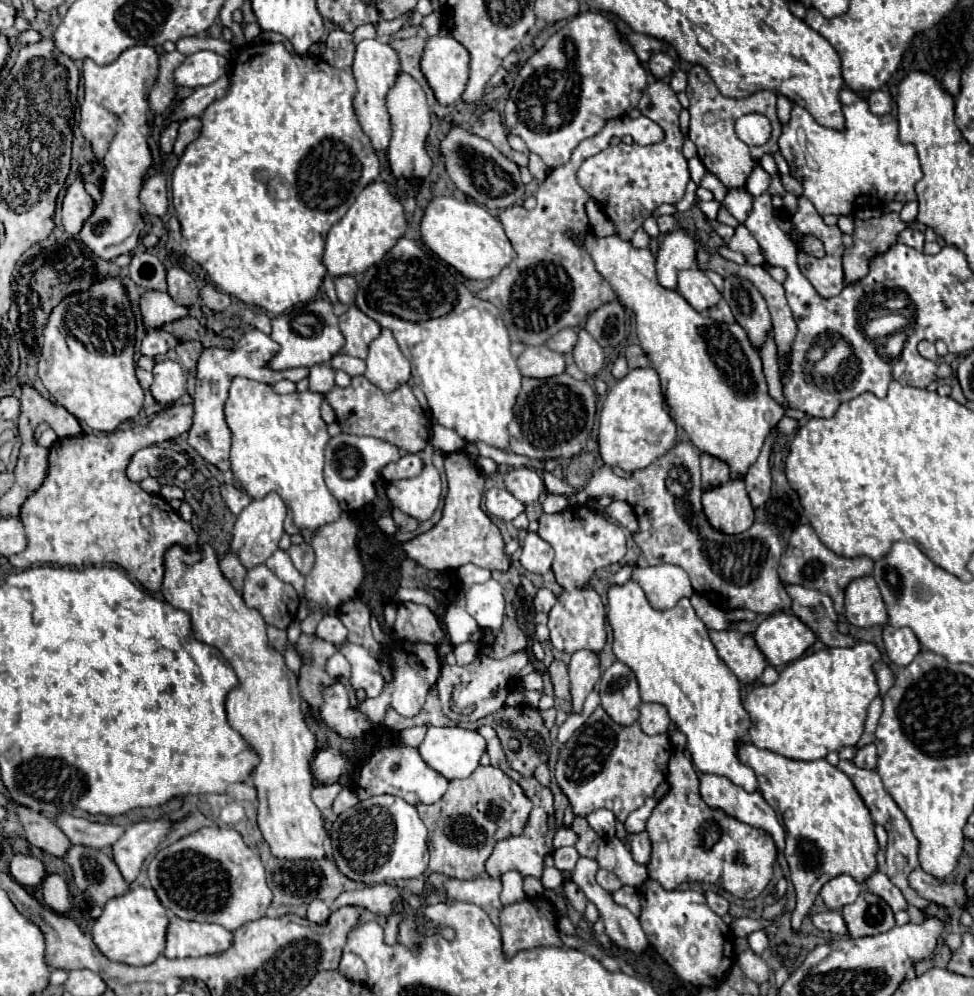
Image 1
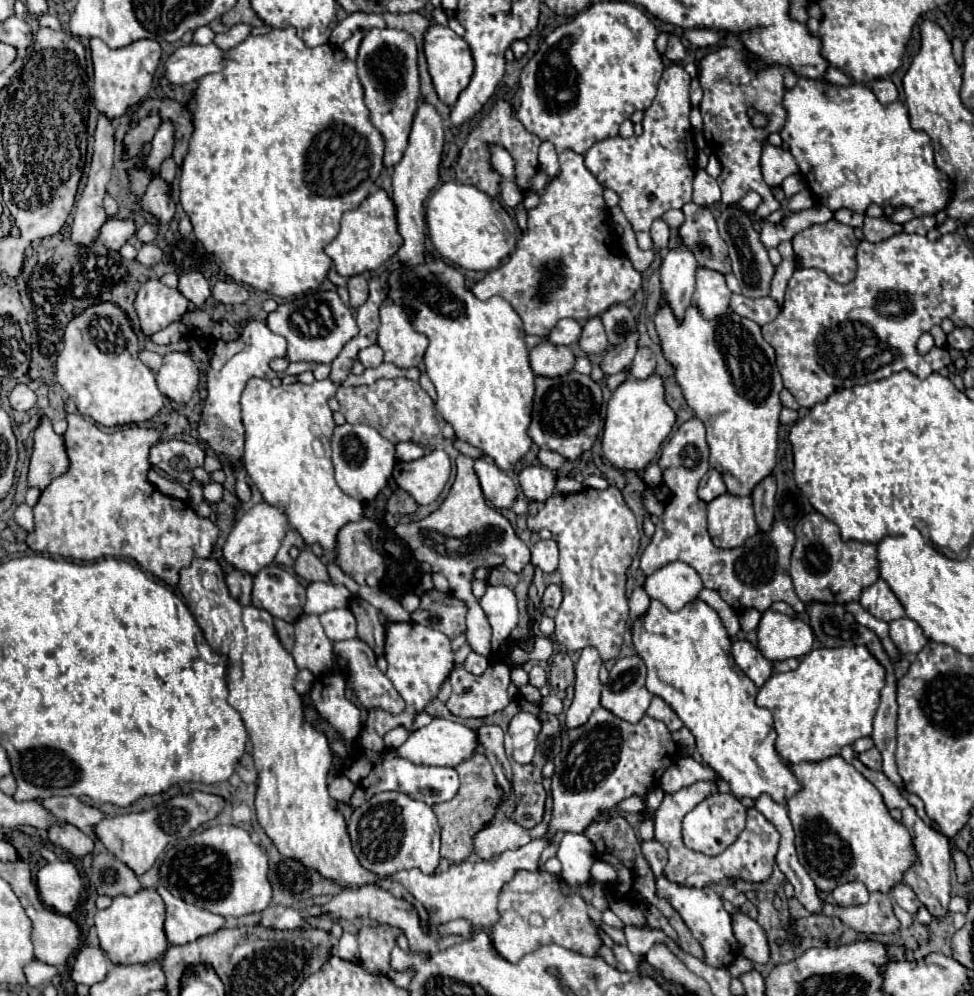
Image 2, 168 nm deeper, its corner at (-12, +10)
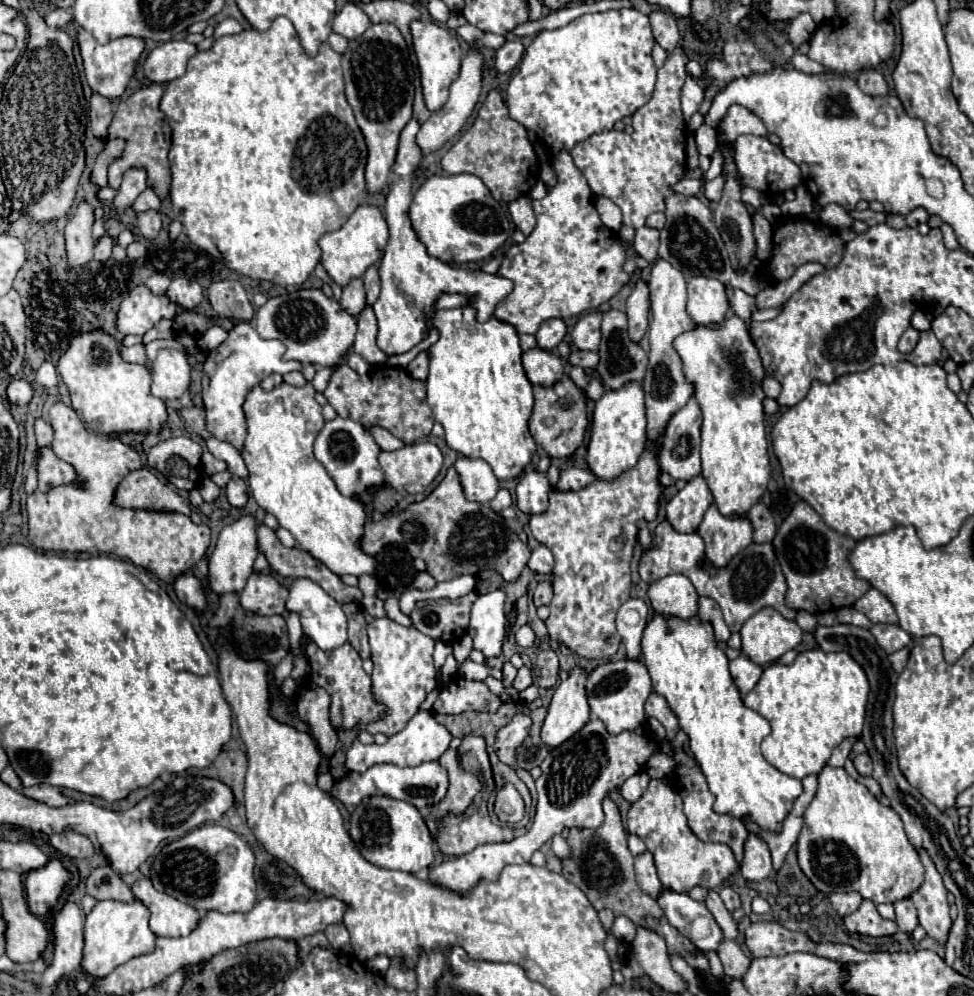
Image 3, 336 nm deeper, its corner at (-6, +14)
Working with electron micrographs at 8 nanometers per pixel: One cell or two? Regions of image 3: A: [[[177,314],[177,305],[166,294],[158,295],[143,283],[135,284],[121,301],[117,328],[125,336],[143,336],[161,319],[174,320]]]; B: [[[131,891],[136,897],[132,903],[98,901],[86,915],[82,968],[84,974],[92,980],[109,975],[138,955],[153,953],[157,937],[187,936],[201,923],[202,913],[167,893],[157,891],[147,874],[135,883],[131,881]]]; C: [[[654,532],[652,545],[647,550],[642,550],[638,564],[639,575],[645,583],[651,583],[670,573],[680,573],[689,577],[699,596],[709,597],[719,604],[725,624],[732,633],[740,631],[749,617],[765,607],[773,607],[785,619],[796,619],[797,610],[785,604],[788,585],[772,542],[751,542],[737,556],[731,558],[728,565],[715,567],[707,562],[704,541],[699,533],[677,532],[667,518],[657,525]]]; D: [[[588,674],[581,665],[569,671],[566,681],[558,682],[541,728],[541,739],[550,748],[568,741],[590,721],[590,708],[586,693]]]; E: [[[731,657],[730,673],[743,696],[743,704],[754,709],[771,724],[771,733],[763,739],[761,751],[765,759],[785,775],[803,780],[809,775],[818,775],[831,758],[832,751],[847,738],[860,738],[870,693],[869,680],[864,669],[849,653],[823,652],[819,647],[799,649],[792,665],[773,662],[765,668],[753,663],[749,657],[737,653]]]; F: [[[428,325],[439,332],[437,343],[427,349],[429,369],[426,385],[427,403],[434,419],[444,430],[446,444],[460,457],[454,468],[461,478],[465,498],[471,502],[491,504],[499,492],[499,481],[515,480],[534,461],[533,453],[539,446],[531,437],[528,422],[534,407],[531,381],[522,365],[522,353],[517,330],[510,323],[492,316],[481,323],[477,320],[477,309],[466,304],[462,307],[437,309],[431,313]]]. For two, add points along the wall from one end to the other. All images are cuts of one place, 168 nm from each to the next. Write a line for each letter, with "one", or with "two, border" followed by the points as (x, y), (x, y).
A: one
B: two, border (136, 899), (148, 909), (148, 926), (158, 936)
C: one
D: one
E: two, border (764, 668), (758, 681), (743, 697)
F: two, border (460, 456), (481, 458), (499, 480)

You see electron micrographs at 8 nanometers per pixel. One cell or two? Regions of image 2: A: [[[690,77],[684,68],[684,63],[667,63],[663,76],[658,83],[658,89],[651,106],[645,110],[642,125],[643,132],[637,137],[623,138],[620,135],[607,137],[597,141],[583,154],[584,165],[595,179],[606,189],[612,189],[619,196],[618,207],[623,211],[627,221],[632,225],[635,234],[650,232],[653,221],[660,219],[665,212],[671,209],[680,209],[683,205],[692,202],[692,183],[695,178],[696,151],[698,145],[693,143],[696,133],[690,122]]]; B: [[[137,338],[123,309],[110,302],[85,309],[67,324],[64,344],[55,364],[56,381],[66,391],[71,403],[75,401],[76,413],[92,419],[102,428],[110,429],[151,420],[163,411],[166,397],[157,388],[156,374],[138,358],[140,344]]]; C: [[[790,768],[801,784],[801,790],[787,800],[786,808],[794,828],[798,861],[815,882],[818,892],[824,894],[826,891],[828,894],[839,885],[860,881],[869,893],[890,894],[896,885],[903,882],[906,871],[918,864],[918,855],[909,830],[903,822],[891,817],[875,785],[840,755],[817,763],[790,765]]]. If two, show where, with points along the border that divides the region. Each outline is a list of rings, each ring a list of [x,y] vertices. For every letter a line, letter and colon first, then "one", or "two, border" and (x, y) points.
A: one
B: one
C: one

